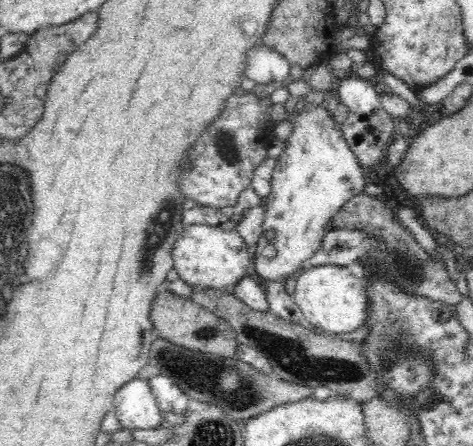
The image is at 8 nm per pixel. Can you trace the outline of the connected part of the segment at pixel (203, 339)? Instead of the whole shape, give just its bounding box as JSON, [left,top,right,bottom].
[150,288,241,358]

